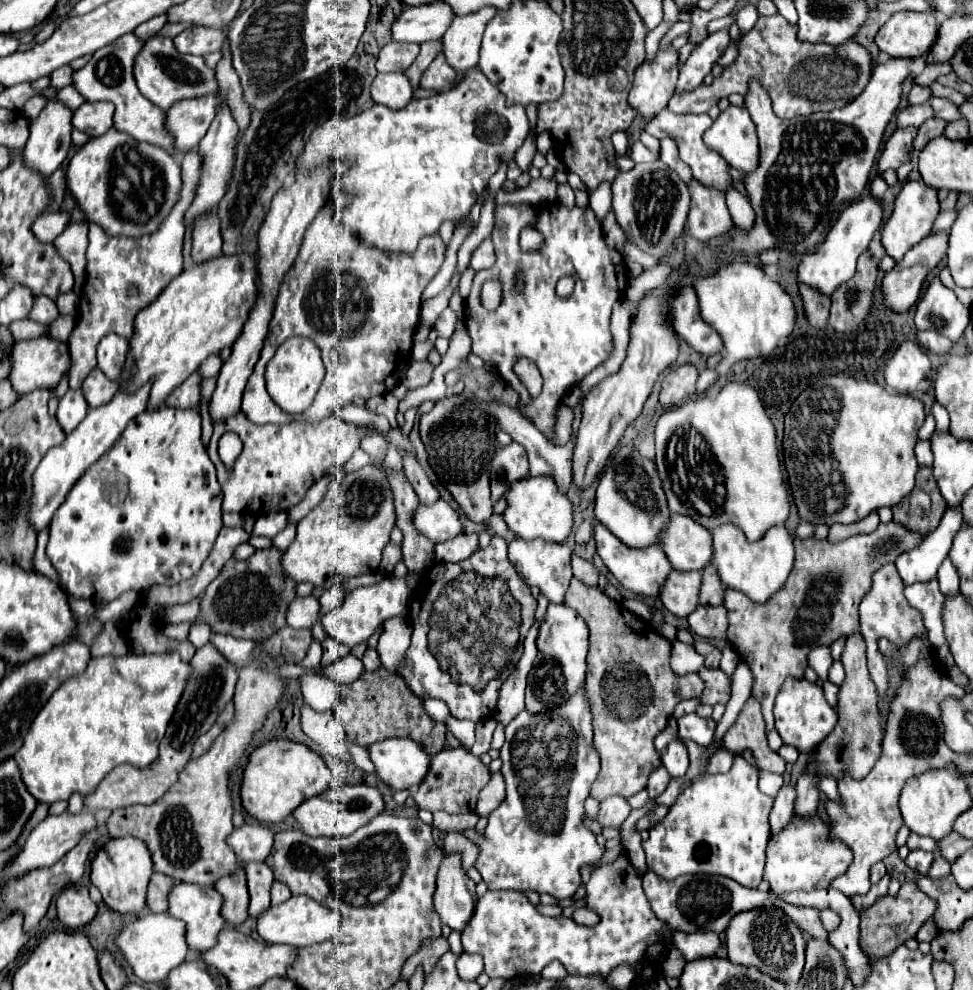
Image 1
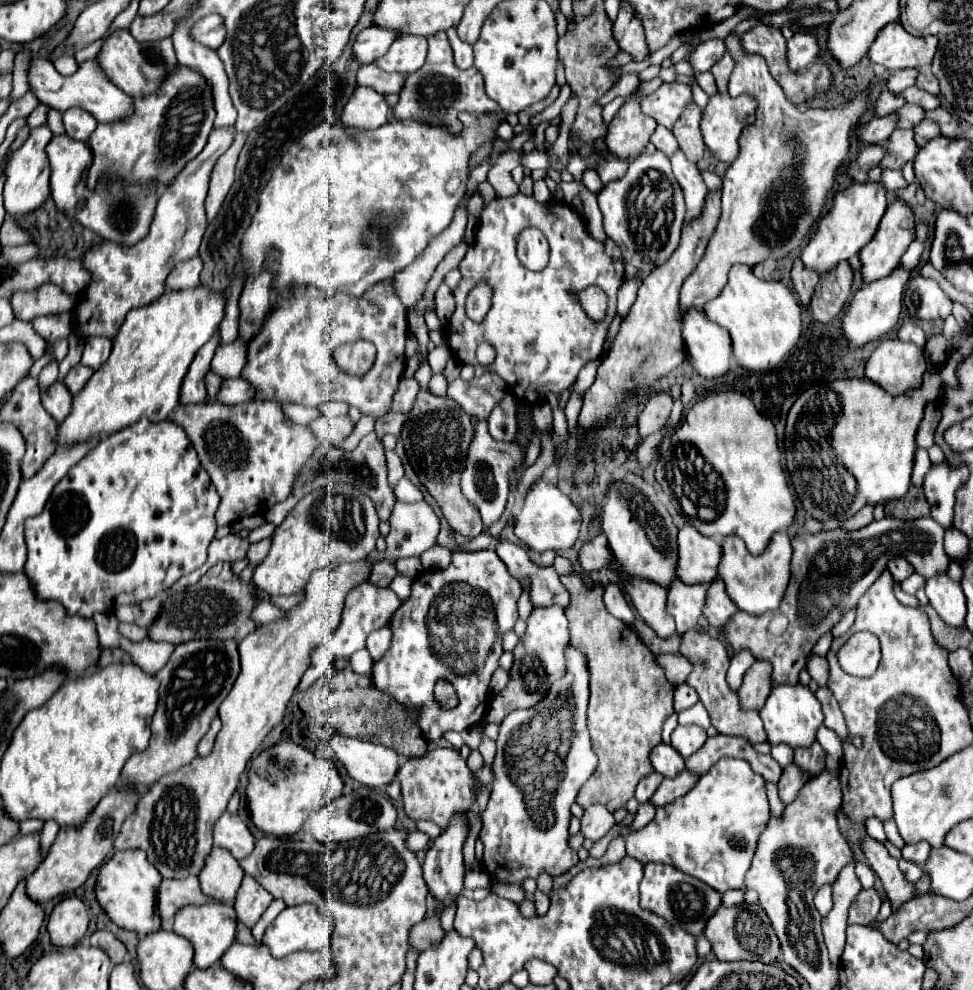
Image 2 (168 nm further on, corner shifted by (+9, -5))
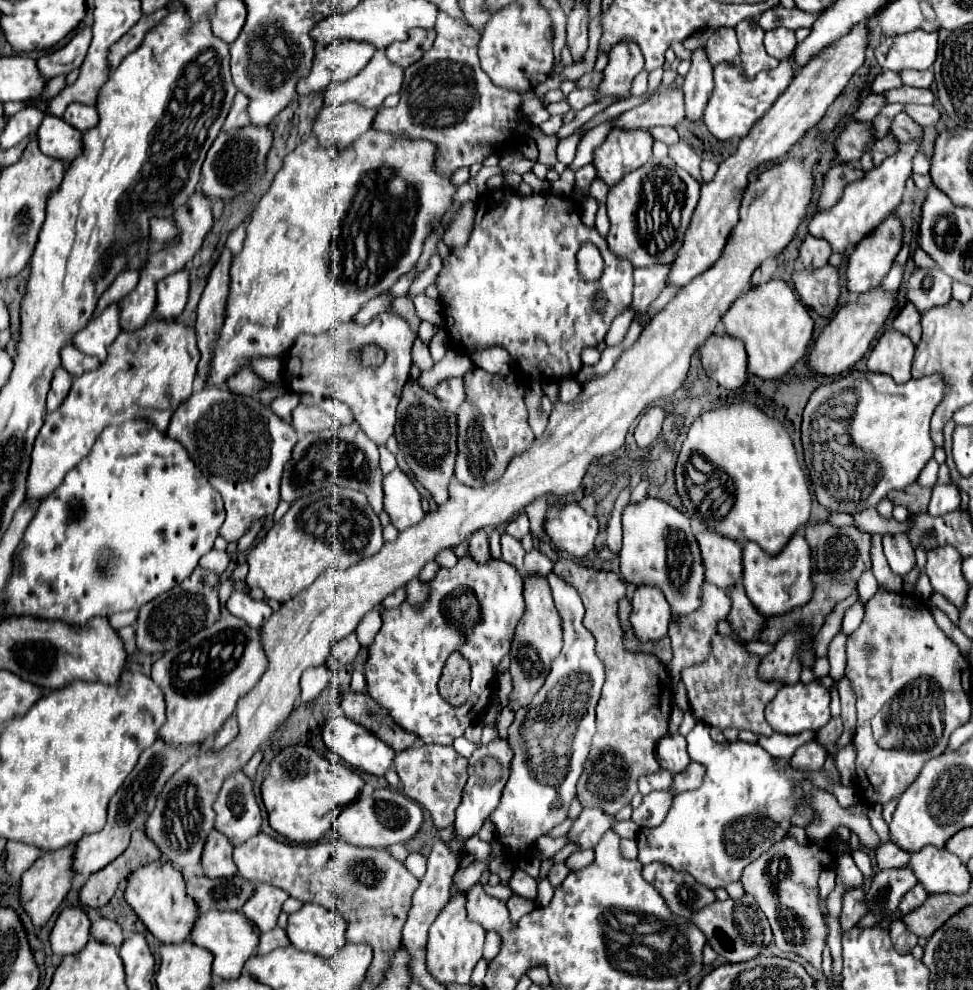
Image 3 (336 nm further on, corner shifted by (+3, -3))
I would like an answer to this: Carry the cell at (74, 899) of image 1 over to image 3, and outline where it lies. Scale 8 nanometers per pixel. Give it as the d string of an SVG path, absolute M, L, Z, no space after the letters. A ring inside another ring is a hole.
M67 907L59 913L55 927L49 935L55 955L65 957L85 947L89 939L89 917L83 907Z

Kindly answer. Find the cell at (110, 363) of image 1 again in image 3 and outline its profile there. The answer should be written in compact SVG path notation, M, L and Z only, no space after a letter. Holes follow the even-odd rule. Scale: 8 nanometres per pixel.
M113 303L99 315L99 319L91 321L83 331L75 335L73 345L87 355L95 355L103 363L107 357L107 349L117 339L119 331L117 305Z

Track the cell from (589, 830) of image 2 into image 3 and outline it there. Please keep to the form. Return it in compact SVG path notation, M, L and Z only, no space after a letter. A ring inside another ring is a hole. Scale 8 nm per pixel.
M583 809L579 815L579 821L575 819L575 823L569 831L569 839L573 843L579 841L581 849L595 847L597 841L611 829L613 821L615 821L615 817L601 809Z

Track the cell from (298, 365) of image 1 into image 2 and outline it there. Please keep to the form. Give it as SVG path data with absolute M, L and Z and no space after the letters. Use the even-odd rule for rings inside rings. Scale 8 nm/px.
M279 401L239 403L233 407L223 403L179 405L173 421L185 429L199 455L201 467L221 495L215 517L219 527L231 525L241 517L263 515L269 507L287 499L295 473L321 443L305 425L289 421Z

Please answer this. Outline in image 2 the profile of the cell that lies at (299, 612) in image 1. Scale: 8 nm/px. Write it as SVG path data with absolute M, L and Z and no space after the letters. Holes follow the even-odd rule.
M261 601L259 605L253 607L253 611L251 611L251 619L253 619L257 625L267 625L267 623L273 623L273 621L281 619L283 613L285 613L285 611L277 609L277 607L271 605L269 601Z

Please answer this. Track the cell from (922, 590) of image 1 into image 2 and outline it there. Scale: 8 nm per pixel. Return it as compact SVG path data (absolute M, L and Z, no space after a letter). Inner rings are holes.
M913 573L913 575L909 575L901 585L903 585L903 591L905 591L905 593L917 593L917 589L925 585L925 579L923 579L919 573Z

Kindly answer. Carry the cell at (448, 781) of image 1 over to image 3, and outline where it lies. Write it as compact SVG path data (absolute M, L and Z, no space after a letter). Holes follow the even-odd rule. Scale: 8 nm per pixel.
M415 745L395 755L395 769L403 783L403 793L431 813L435 827L451 827L455 809L461 803L461 791L467 783L467 759L461 757L453 747Z

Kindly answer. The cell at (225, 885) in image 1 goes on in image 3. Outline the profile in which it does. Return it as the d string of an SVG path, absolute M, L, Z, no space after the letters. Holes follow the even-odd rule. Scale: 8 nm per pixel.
M209 833L209 843L205 843L201 865L205 869L205 875L211 879L237 875L237 865L233 863L233 845L223 833Z

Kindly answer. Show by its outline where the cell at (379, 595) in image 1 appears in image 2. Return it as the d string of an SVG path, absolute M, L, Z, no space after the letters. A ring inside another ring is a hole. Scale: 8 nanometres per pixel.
M363 583L359 585L355 591L351 591L347 595L345 601L345 609L343 609L343 617L341 617L341 625L337 629L337 633L327 641L329 651L333 653L333 657L337 659L347 659L351 657L355 651L365 647L365 639L373 633L379 631L379 627L385 627L391 619L391 615L397 611L401 599L391 591L391 589L379 589L373 583Z

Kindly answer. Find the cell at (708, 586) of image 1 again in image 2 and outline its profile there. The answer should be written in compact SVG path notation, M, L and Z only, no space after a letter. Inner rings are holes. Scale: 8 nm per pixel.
M715 579L709 585L709 595L707 595L707 607L705 607L705 617L709 625L723 629L725 623L729 623L731 615L735 615L737 605L731 601L731 597L725 591L725 583L721 579Z

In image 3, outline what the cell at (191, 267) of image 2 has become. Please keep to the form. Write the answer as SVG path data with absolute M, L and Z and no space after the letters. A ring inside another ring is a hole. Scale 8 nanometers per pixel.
M187 269L165 277L157 285L155 317L161 317L161 319L179 317L189 301L189 289L191 289L191 279L189 279Z

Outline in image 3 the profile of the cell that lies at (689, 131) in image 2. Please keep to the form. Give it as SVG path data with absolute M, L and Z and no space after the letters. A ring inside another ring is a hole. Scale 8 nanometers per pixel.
M703 49L693 51L691 69L683 81L685 91L685 113L687 119L697 123L703 119L705 107L709 103L709 95L713 91L713 65L709 63Z

